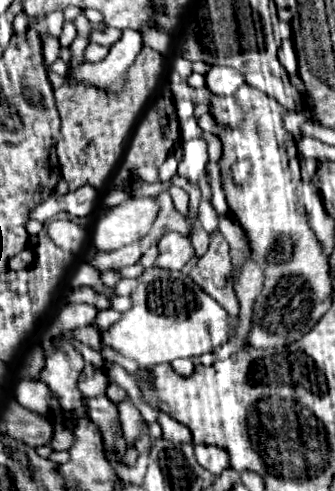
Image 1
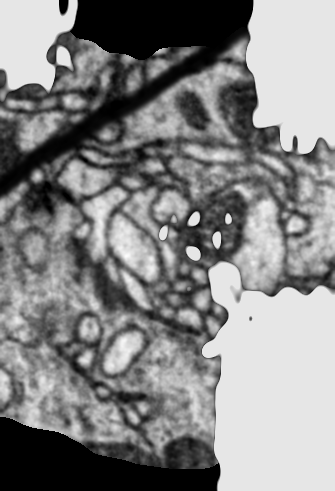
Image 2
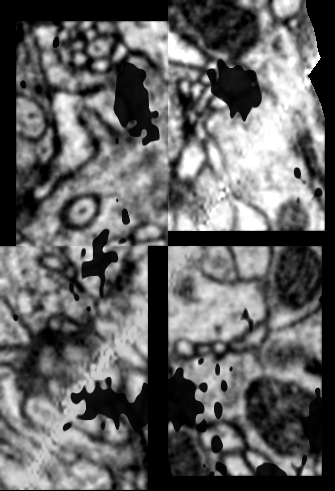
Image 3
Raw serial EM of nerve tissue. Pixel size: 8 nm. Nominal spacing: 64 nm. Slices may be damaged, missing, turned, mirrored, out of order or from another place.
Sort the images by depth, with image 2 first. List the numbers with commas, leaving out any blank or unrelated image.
2, 1, 3

